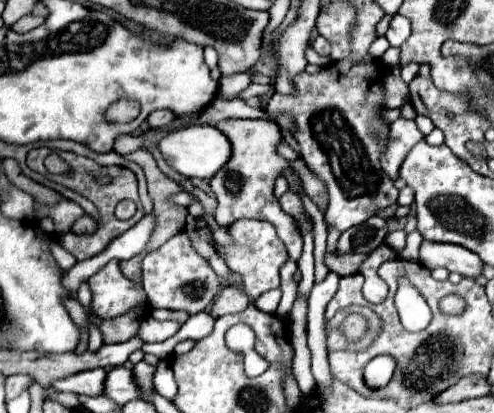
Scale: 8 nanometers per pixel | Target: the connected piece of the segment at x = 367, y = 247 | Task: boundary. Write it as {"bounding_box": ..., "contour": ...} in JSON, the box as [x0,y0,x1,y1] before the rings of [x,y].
{"bounding_box":[338,215,386,253],"contour":[[[378,215],[370,217],[362,225],[356,225],[348,231],[342,233],[338,241],[338,251],[350,253],[350,251],[360,251],[360,253],[370,253],[374,247],[380,247],[384,237],[386,237],[386,221]]]}

